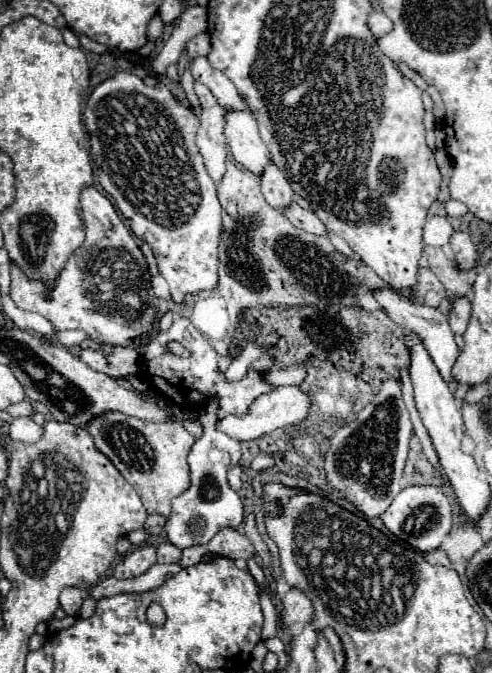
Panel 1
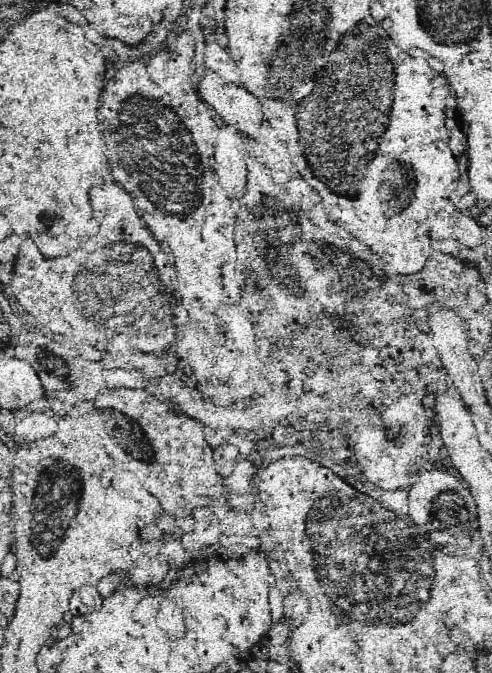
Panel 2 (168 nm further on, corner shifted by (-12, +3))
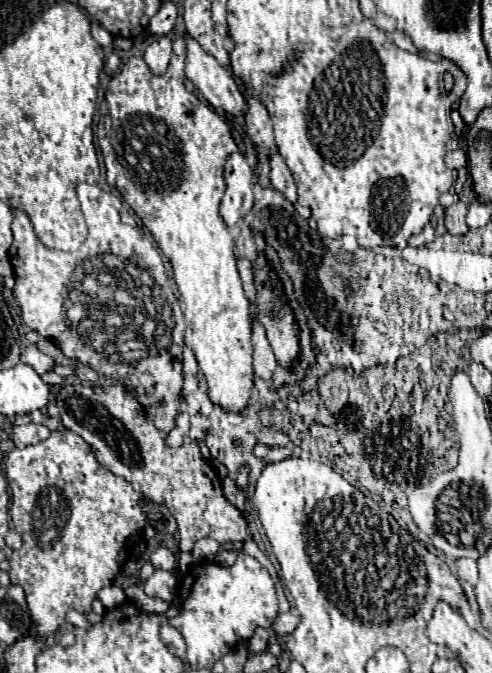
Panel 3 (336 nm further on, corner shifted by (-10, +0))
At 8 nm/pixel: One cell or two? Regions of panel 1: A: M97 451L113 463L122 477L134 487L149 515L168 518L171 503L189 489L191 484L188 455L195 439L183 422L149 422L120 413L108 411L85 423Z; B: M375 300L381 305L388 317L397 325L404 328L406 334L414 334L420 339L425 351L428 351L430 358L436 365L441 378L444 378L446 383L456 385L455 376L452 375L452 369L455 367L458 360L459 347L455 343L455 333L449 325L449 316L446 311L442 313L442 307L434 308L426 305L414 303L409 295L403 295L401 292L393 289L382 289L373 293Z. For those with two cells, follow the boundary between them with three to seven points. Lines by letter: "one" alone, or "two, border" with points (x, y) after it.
A: one
B: one

